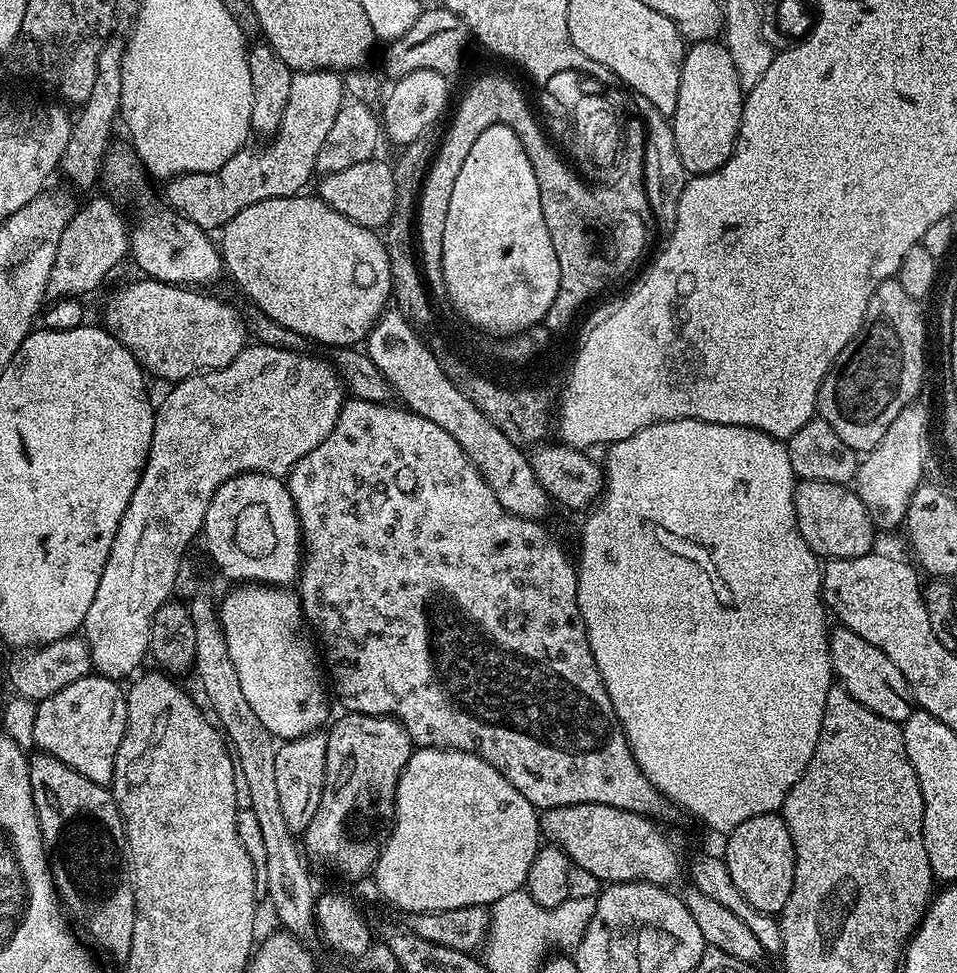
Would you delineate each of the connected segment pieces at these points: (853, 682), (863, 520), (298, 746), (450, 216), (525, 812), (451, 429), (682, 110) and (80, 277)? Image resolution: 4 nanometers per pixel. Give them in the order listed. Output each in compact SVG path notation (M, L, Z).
M843 626L831 629L828 645L835 679L839 687L845 688L850 698L854 698L854 702L862 702L866 710L874 710L874 714L887 720L902 722L910 718L910 714L914 711L910 686L906 678L902 678L902 670L898 670L898 666L894 666L894 662L890 662L890 658L886 658L886 654L882 654L878 646L870 646L866 638L854 634L854 630Z
M800 480L794 494L796 521L806 546L816 553L817 557L828 560L845 560L869 555L876 544L878 529L872 523L866 506L848 484L834 482L814 482Z
M308 733L298 739L283 741L276 749L274 778L277 779L279 805L283 807L283 817L293 833L303 833L317 813L325 786L326 740L323 733Z
M492 124L470 146L470 154L466 154L466 162L462 162L462 170L454 181L454 190L450 190L450 210L446 213L446 230L443 231L441 268L445 276L446 290L451 307L459 313L465 321L468 321L474 329L487 332L493 337L509 337L516 333L527 331L528 328L539 325L544 315L554 306L554 298L558 294L558 282L560 271L558 270L558 254L554 254L554 242L550 242L550 230L546 230L546 218L542 214L542 198L538 190L538 178L534 178L534 166L530 166L530 158L526 156L526 150L505 124Z
M416 748L406 762L396 787L396 815L390 825L380 857L376 859L374 877L376 888L396 908L407 914L417 912L441 912L442 910L458 910L466 906L483 908L498 902L505 894L519 892L527 885L530 874L530 862L540 853L542 847L542 820L538 809L500 771L490 762L478 758L472 752L459 752L453 748Z
M395 310L385 311L376 319L376 325L368 332L366 351L374 366L386 374L393 393L400 396L399 403L409 412L425 416L434 426L442 426L458 446L468 455L472 465L482 474L490 490L506 511L525 520L545 519L550 498L546 490L534 478L532 463L528 461L525 449L519 443L511 441L507 434L490 422L474 403L470 402L446 378L445 371L439 366L439 360L432 348L424 345L424 340L415 327L408 323L402 313Z
M719 39L695 41L685 51L682 62L682 82L678 82L678 106L670 117L678 158L692 176L713 172L732 157L736 136L740 133L740 119L745 93L740 87L734 58Z
M107 195L96 196L89 204L75 209L66 226L62 230L62 238L58 246L58 254L54 258L54 266L50 270L48 292L53 297L83 297L83 292L92 292L130 252L130 224L124 221L115 199Z

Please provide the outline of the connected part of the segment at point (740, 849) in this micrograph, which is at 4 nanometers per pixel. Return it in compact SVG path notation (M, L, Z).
M767 812L754 818L746 818L742 826L727 833L722 851L722 859L730 870L730 878L734 878L734 886L742 890L742 898L763 912L779 914L784 911L786 898L790 898L790 890L794 886L794 866L796 855L790 838L790 830L786 826L783 815Z

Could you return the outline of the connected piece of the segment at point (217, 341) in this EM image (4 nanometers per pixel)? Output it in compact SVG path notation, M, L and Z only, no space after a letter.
M139 278L133 284L120 288L104 304L103 327L107 328L117 340L121 340L134 354L145 373L157 376L160 380L175 382L197 376L200 372L209 372L212 368L221 368L234 358L242 349L249 347L250 328L240 317L236 308L231 308L224 300L215 300L207 296L207 291L192 286L167 284L161 280Z

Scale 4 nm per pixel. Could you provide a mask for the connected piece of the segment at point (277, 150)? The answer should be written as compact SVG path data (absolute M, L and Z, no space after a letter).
M319 68L309 72L297 72L290 82L290 102L286 102L286 114L282 114L282 122L275 136L271 137L261 148L245 146L213 172L188 172L184 176L173 176L167 181L164 196L167 207L176 209L190 222L194 222L206 233L212 234L223 230L226 222L234 218L246 206L254 206L254 202L262 202L266 198L282 198L294 196L305 191L308 179L316 172L318 150L322 150L322 142L326 142L326 134L330 134L334 126L334 118L338 118L338 110L346 103L346 93L341 73L336 70Z

